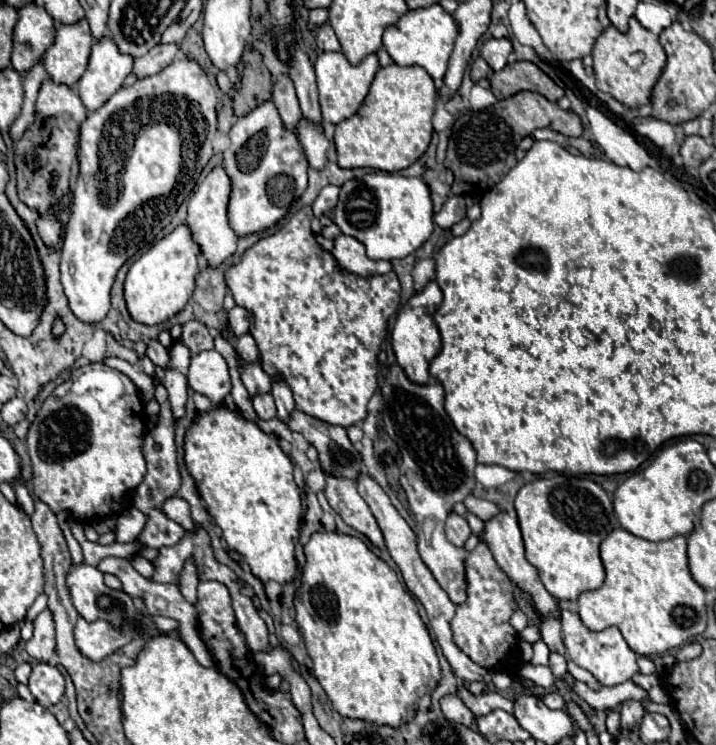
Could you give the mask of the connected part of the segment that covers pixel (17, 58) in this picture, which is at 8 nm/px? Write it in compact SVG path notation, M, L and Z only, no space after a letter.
M35 3L23 5L17 13L19 19L13 29L11 65L23 73L37 63L37 59L41 59L45 49L53 43L55 23L51 15Z

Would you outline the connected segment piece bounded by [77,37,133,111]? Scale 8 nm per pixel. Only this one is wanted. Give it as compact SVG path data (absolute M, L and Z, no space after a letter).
M101 37L91 47L87 71L79 79L79 97L89 111L101 107L131 73L133 57L117 49L111 37Z

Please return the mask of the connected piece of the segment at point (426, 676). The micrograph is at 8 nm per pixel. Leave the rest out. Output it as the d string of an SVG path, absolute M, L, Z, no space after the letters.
M317 531L305 545L305 559L299 601L295 601L295 621L307 645L313 673L335 711L341 717L365 719L391 727L409 723L417 711L421 695L435 689L441 677L435 647L419 617L415 599L399 581L397 573L359 537L337 531Z

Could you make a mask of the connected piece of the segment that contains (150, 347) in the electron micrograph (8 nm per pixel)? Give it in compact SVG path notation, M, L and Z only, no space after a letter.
M151 339L151 341L147 343L145 355L147 355L155 365L161 365L161 367L165 367L167 361L169 361L169 353L165 351L165 347L163 347L157 339Z

